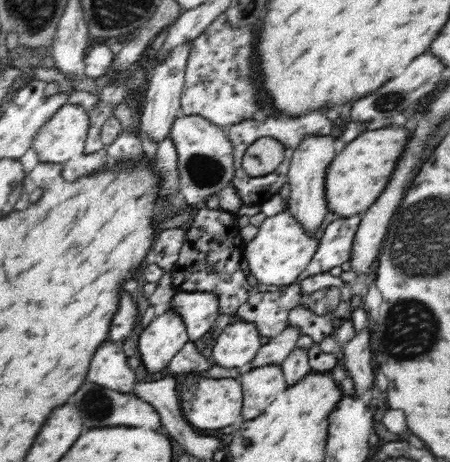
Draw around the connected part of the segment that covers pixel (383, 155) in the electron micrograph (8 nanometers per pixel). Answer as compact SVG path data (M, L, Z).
M393 124L386 128L365 130L351 142L347 142L345 148L331 159L327 167L324 184L327 211L339 218L364 214L389 182L395 163L403 153L407 137L409 129Z

